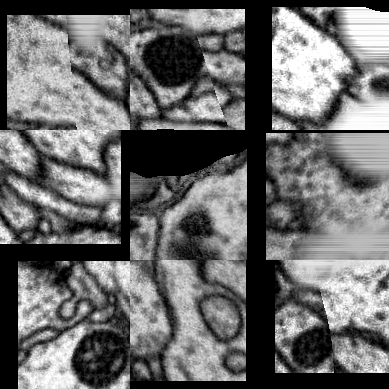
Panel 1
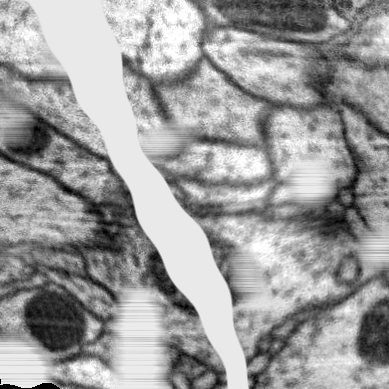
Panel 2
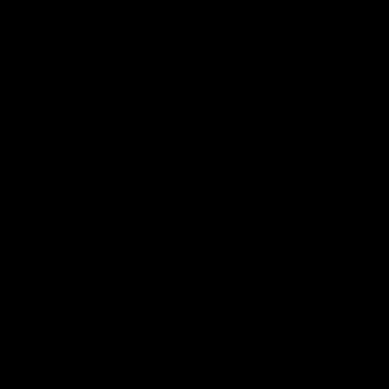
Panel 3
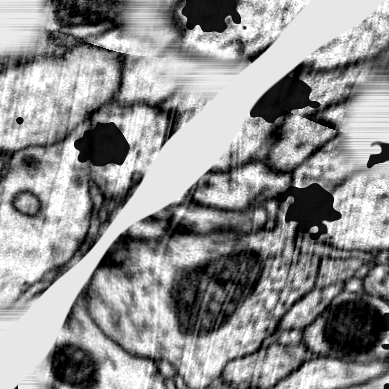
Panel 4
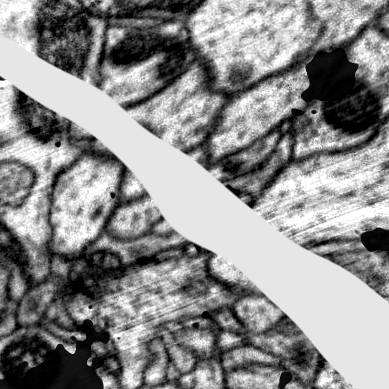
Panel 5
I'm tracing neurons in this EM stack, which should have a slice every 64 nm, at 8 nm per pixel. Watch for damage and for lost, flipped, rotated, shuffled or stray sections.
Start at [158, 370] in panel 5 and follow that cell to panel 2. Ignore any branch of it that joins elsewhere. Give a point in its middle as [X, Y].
[203, 383]

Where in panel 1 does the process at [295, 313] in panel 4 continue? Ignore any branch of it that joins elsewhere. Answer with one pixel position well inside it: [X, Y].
[232, 70]

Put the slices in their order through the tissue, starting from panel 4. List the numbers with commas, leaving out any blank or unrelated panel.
4, 2, 1, 5

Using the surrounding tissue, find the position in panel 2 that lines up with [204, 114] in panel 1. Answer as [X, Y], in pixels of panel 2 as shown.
[84, 381]

